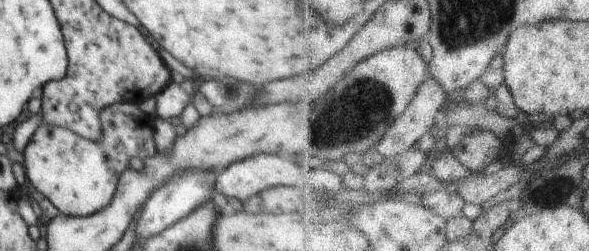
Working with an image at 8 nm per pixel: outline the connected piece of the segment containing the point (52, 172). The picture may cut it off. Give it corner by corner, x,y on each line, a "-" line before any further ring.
41,123
37,130
30,138
25,150
23,151
24,168
26,169
26,179
30,188
37,190
43,197
46,197
53,203
53,205
63,215
87,217
101,211
101,209
107,207
115,195
115,189
117,189
117,183
119,183
119,177
121,173
129,166
129,149
133,149
133,153
137,151
137,139
121,139
121,153
115,155
115,157
107,157
103,151
101,151
101,141
91,141
56,125
49,125
49,123

